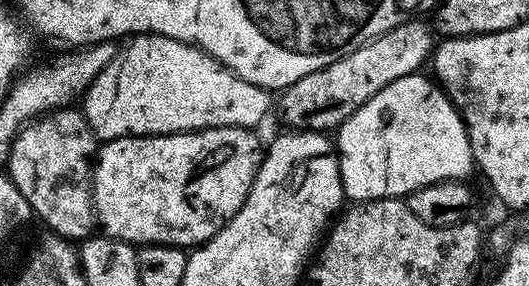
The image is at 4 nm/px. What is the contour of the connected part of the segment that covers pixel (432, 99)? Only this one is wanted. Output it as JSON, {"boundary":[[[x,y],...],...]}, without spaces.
{"boundary":[[[417,72],[394,80],[360,103],[355,112],[338,128],[334,146],[340,160],[340,179],[349,199],[367,200],[373,196],[400,198],[422,186],[465,180],[464,178],[471,176],[472,170],[474,174],[472,145],[468,139],[468,129],[464,127],[464,118],[457,110],[455,102],[445,93],[443,86],[431,77],[423,78],[422,75],[423,73]]]}

